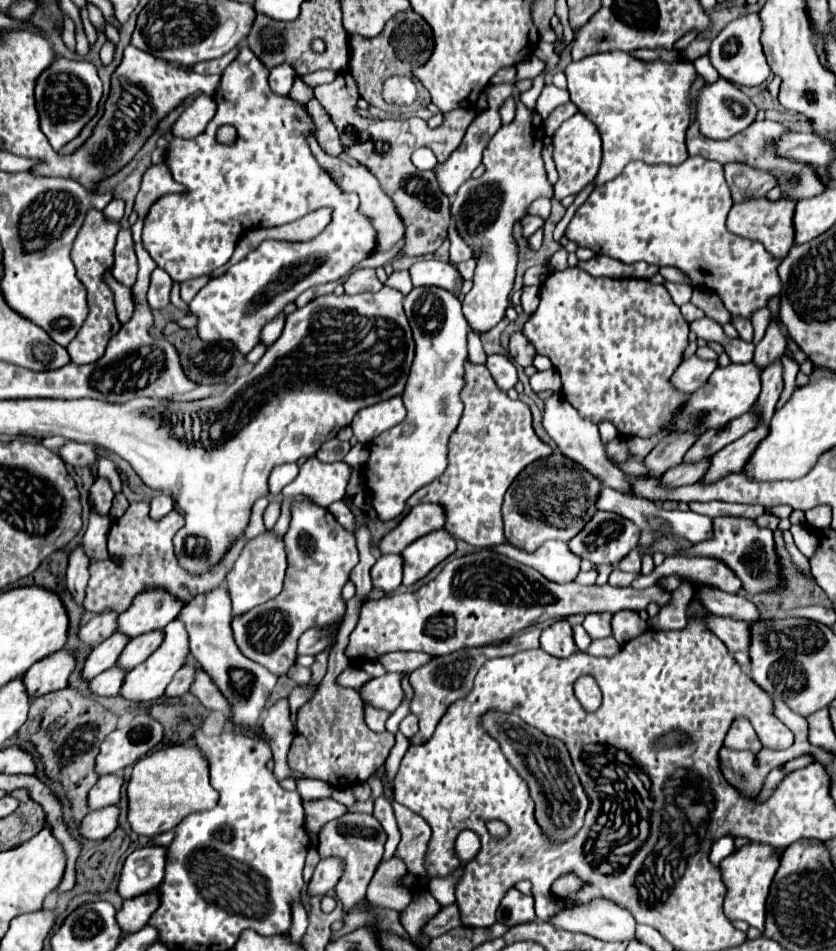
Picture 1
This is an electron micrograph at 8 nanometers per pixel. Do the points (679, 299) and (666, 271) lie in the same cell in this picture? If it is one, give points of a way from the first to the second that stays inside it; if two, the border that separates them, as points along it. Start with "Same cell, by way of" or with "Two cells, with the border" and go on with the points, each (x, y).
Two cells, with the border (666, 281), (692, 286)

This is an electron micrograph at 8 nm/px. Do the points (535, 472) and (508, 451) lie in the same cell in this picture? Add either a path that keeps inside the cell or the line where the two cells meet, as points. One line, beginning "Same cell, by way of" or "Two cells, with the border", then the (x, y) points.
Two cells, with the border (513, 480), (521, 473), (521, 470), (524, 470), (525, 466), (528, 466), (529, 464), (531, 464), (531, 462), (540, 461), (541, 458), (548, 457)

